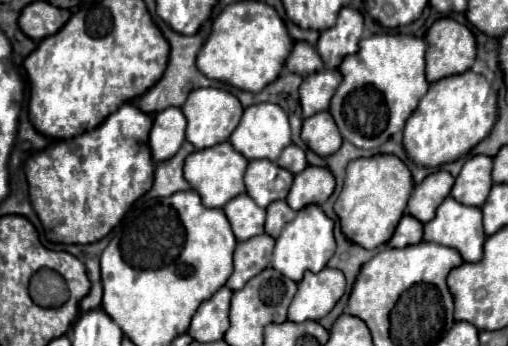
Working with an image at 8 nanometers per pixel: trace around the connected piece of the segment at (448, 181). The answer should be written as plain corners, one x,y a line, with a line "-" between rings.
438,170
430,174
422,184
416,184
410,200
408,200
408,214
426,224
436,214
440,202
450,194
454,178
446,170

